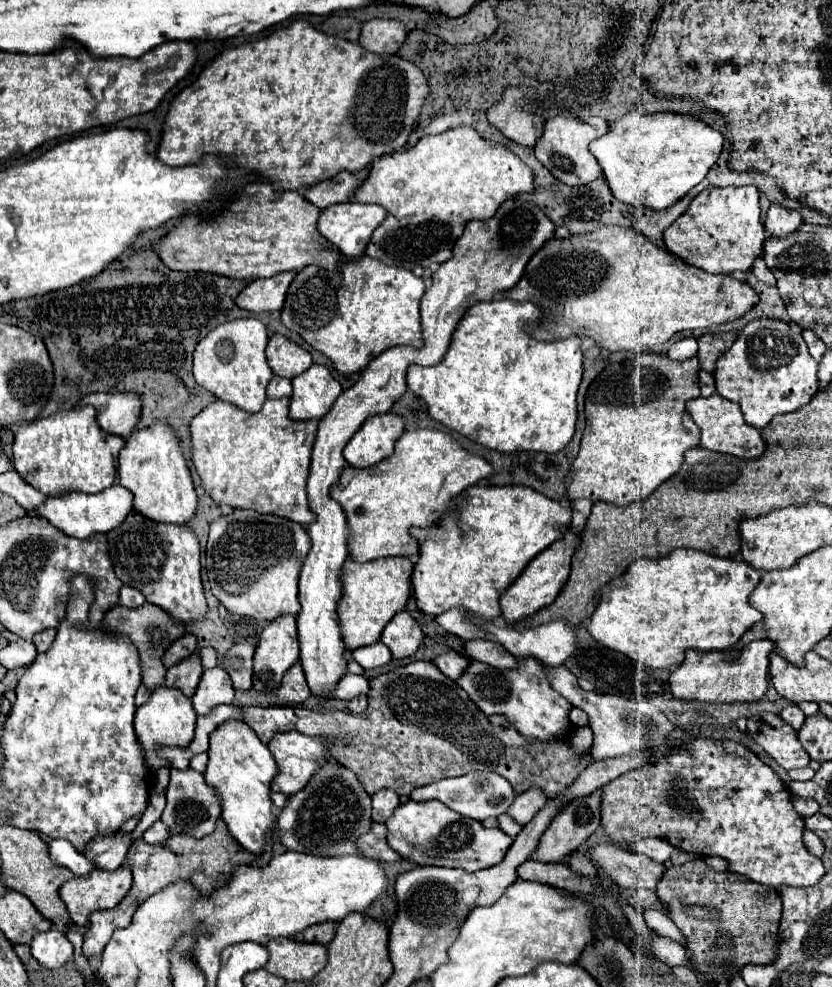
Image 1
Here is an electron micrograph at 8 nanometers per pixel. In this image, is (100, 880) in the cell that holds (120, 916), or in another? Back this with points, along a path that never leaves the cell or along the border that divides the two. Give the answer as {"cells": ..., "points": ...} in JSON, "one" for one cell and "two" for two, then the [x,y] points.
{"cells":"two","points":[[87,927],[90,916],[94,912],[115,908],[130,891],[133,884],[133,874],[130,865],[127,865],[126,862]]}

